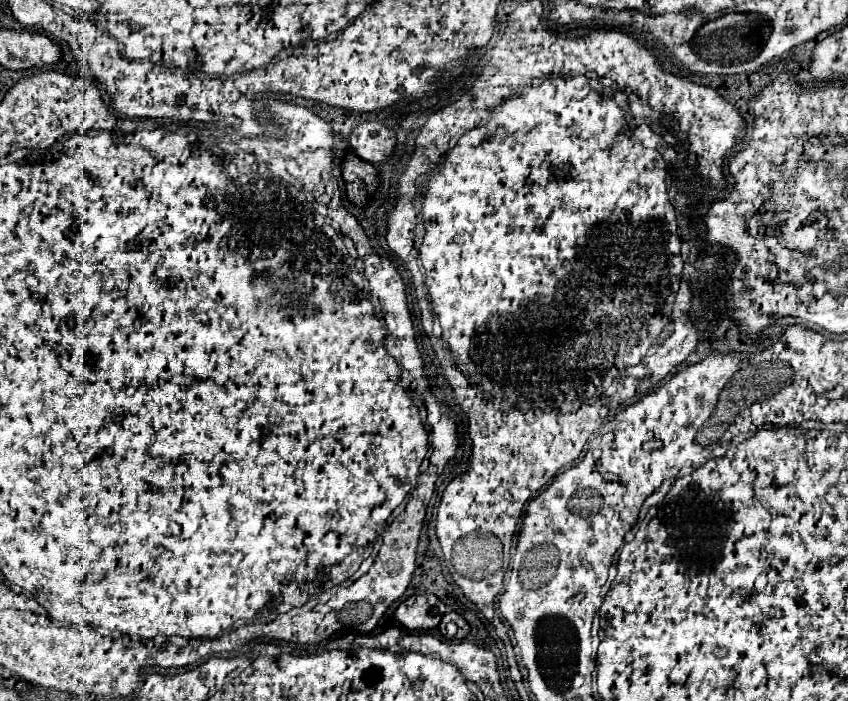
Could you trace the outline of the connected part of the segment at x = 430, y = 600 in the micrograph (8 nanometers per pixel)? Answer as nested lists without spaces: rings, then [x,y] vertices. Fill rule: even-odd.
[[[413,594],[395,610],[395,618],[409,630],[431,630],[443,614],[445,604],[435,594]]]

